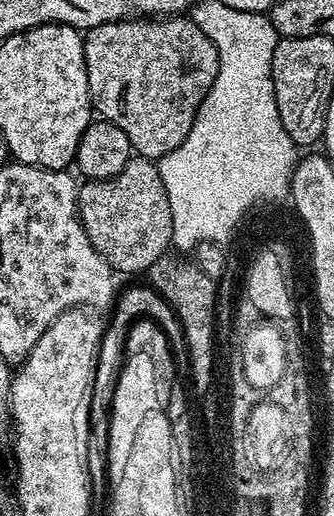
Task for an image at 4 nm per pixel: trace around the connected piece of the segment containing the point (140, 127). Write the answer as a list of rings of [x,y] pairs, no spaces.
[[[192,17],[104,22],[84,31],[83,41],[94,111],[123,128],[140,157],[156,160],[179,148],[219,72],[215,44],[203,36]]]

